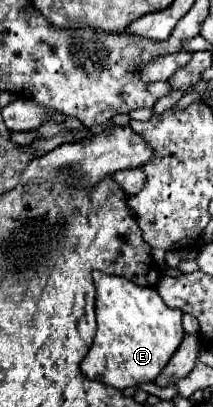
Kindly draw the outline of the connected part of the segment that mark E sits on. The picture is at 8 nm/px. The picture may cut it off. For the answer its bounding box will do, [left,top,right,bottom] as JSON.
[81,271,183,389]

